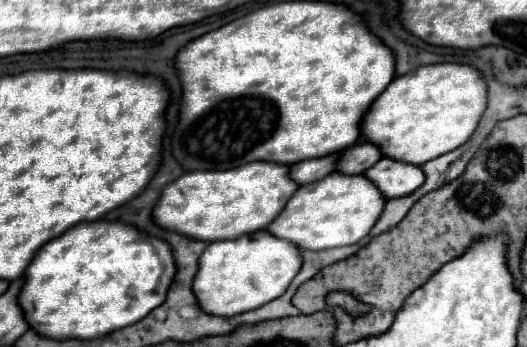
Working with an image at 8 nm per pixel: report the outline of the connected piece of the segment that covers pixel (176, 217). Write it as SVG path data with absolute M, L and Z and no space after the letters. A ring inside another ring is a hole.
M253 161L237 169L185 173L163 189L153 217L159 225L199 241L237 239L261 231L277 213L281 213L281 209L285 209L285 201L299 189L299 185L293 185L293 181L285 177L285 169L289 169L289 165Z

